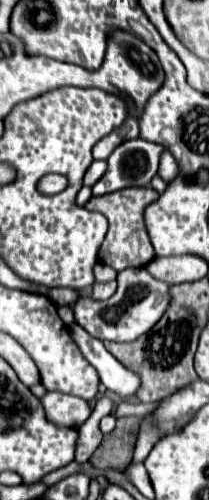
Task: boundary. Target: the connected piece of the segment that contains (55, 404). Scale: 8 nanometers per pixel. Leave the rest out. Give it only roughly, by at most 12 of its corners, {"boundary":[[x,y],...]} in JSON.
{"boundary":[[46,391],[46,419],[78,429],[92,413],[74,395]]}

